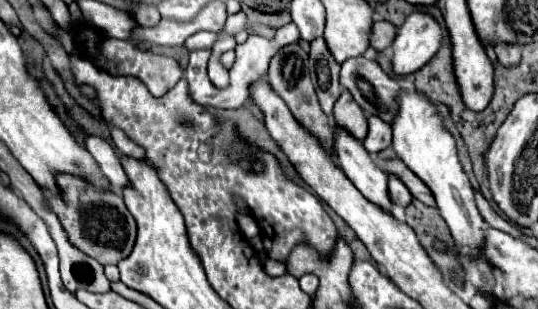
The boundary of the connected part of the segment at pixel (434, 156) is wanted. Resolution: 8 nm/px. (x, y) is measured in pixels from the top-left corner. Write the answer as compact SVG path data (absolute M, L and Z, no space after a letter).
M401 88L395 96L395 120L391 122L393 130L393 150L395 154L407 164L411 172L415 172L433 192L437 200L439 214L447 222L453 240L455 250L459 252L459 258L463 262L463 268L469 272L465 284L473 286L479 292L493 292L495 276L493 268L487 266L487 258L479 252L485 236L483 236L483 218L475 206L473 200L473 188L469 184L469 178L465 176L459 158L457 158L457 146L451 132L443 126L443 116L437 110L437 104L427 100L427 94L421 90L409 90Z

